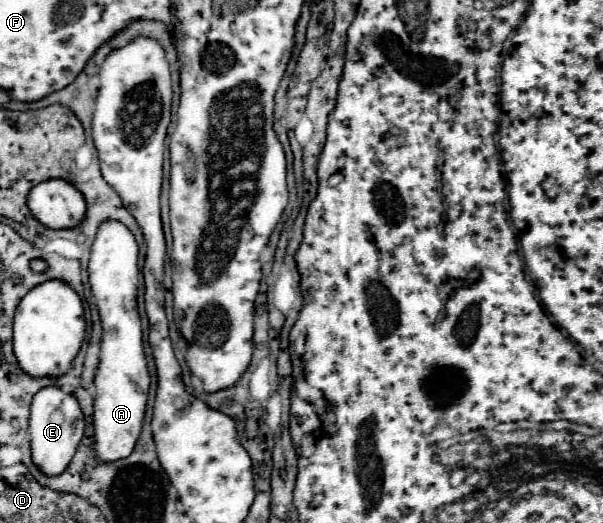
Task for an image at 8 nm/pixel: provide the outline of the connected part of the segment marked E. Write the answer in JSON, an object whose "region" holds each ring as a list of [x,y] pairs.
{"region":[[[43,387],[43,391],[35,393],[29,417],[29,435],[31,435],[33,463],[45,475],[61,475],[67,469],[79,445],[77,441],[83,439],[83,433],[85,433],[85,419],[75,395],[65,393],[61,387]]]}

